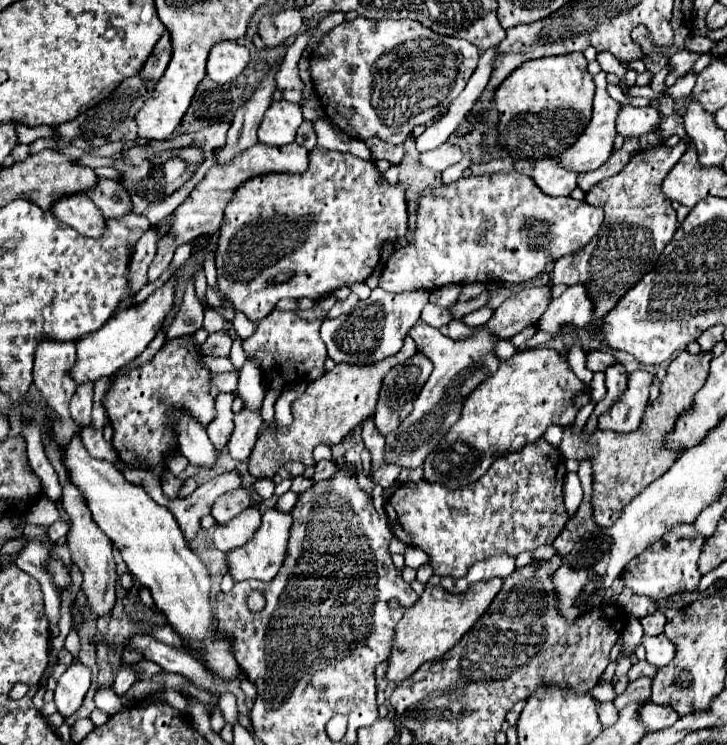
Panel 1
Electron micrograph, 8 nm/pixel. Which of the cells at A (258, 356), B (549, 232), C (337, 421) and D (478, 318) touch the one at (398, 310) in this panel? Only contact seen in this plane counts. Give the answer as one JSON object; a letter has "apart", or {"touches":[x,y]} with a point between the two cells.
{"A":{"touches":[321,339]},"B":{"touches":[403,291]},"C":{"touches":[378,361]},"D":"apart"}

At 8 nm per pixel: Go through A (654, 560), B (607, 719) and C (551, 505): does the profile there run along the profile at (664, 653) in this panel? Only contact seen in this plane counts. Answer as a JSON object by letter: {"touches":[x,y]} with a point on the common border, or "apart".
{"A":"apart","B":"apart","C":"apart"}

